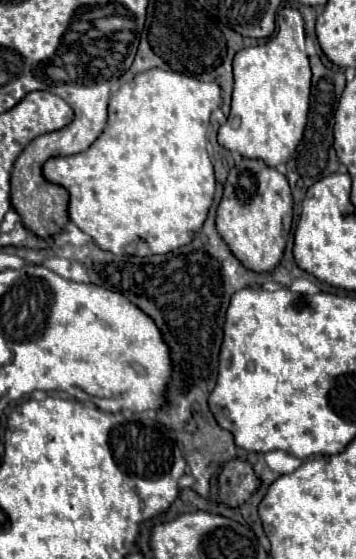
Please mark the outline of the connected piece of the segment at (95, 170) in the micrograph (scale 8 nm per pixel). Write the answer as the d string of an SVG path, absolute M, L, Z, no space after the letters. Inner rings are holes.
M149 69L139 75L135 75L129 83L121 85L119 91L113 93L109 101L109 123L105 131L99 135L99 139L83 153L77 155L67 155L67 157L51 157L43 165L43 177L51 183L59 183L69 191L69 221L75 223L83 233L93 237L99 249L111 251L115 255L133 255L133 257L149 257L149 255L161 255L175 251L187 243L191 243L193 235L203 227L209 207L213 203L215 195L215 173L213 173L213 163L207 153L207 125L209 125L209 115L213 109L217 109L221 103L221 89L217 83L203 83L193 77L181 75L172 69Z

